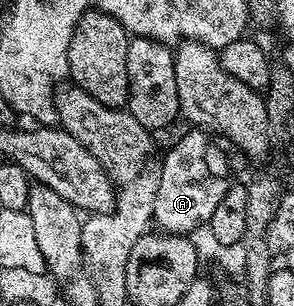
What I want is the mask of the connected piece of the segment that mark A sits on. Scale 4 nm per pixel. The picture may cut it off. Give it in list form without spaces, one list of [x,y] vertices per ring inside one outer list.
[[[193,127],[168,151],[157,173],[159,181],[152,217],[160,232],[186,236],[210,222],[221,198],[233,184],[229,159],[216,142],[221,144],[210,132]]]

